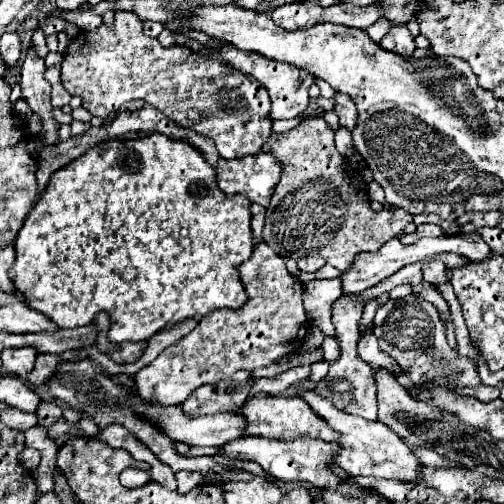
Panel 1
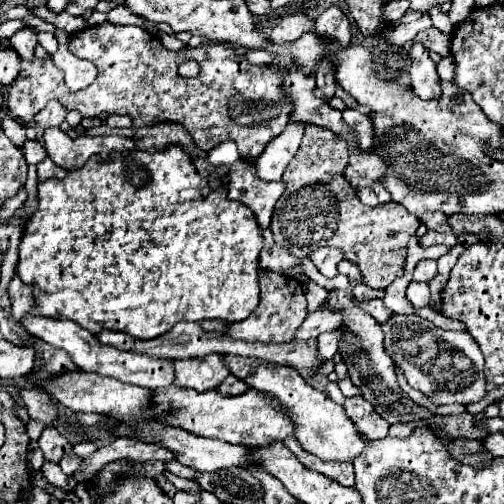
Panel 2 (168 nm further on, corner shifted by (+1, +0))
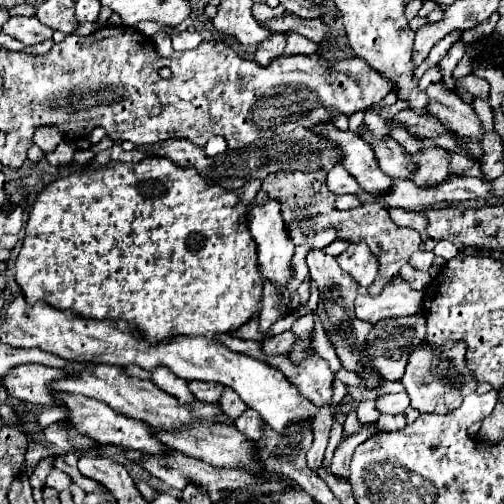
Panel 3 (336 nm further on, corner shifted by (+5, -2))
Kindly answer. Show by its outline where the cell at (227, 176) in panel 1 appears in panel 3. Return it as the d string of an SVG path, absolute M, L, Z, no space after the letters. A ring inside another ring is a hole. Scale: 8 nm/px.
M275 198L267 200L267 204L251 204L247 210L247 226L251 236L257 242L257 252L259 252L259 266L261 266L261 276L271 280L277 286L285 286L287 280L291 278L291 256L293 256L293 244L287 240L285 232L285 222L281 218L281 208Z

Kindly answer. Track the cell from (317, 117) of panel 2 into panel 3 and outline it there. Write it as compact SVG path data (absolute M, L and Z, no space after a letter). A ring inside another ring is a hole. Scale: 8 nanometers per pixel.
M333 122L317 124L315 130L327 136L327 140L335 142L335 148L339 148L339 154L343 156L341 166L347 168L347 172L357 178L359 186L367 194L377 196L389 190L391 178L385 172L381 172L371 146L357 132L339 130Z

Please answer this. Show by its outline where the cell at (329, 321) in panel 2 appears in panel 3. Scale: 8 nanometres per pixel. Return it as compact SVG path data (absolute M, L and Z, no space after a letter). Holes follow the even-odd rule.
M287 330L287 332L281 332L281 334L273 336L273 338L263 340L261 346L269 354L285 354L295 346L295 342L297 342L297 336L291 330Z

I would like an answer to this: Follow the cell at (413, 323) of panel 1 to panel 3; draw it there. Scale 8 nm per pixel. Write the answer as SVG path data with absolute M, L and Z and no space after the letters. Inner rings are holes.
M423 340L409 352L407 368L401 378L409 398L411 406L417 408L419 412L435 412L435 414L447 414L449 410L459 408L463 398L467 394L473 394L477 388L475 376L471 376L471 370L467 368L465 362L465 348L463 340L455 342L453 348L433 348Z

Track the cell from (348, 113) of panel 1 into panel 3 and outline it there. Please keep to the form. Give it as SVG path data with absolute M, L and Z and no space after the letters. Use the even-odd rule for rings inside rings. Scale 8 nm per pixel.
M387 136L387 140L379 140L373 152L379 162L379 168L391 178L409 178L409 174L415 170L411 162L405 160L403 148L391 136Z

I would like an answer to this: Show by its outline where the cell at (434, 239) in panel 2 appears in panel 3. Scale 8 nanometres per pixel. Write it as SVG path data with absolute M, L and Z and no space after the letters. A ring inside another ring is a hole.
M439 242L433 252L435 252L435 256L441 256L441 258L445 258L445 260L451 260L459 250L457 250L451 242Z

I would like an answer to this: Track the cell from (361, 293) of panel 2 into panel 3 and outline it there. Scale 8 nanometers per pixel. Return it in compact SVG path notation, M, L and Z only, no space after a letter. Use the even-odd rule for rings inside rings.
M401 278L395 280L395 286L389 284L377 296L357 296L355 314L361 320L377 322L381 318L393 316L411 316L423 310L423 294L415 292Z

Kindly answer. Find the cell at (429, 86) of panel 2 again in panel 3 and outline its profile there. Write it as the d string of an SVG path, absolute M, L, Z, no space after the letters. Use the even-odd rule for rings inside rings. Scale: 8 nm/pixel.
M445 82L429 84L425 92L429 96L427 108L431 108L433 116L437 116L443 124L449 124L453 132L459 132L459 136L481 140L483 128L473 108L465 104L455 92L451 92Z

